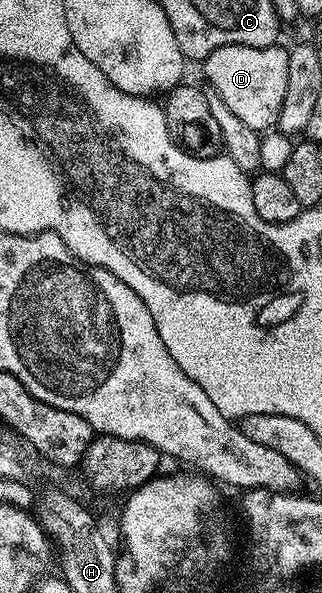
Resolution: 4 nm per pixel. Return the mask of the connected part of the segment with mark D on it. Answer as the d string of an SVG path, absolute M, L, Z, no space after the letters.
M226 45L222 49L214 49L214 53L203 60L202 67L208 78L207 86L218 93L234 117L238 117L250 129L264 133L276 127L278 113L282 109L282 97L286 97L287 64L288 51L280 48L280 45Z

